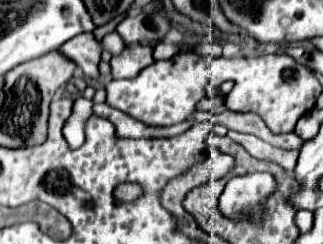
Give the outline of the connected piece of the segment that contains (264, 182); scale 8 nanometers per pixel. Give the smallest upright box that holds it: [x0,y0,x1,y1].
[219,172,277,226]

